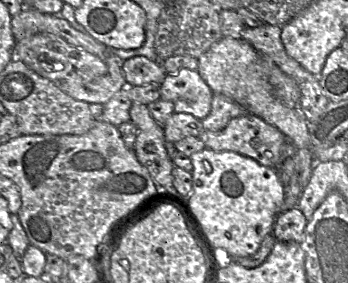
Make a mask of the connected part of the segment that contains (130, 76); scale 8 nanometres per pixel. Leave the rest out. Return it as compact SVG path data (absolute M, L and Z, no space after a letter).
M135 56L123 61L123 73L127 86L150 83L161 85L167 75L162 62L152 61L144 56Z

